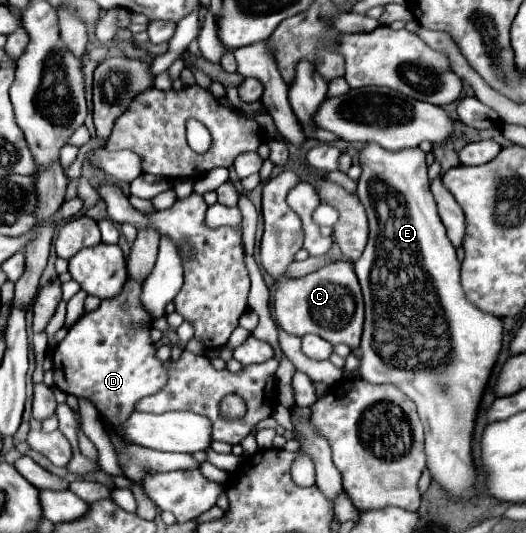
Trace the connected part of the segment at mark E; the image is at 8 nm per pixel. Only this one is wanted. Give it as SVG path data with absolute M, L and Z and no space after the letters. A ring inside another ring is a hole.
M368 143L362 153L360 153L360 167L362 167L362 177L358 181L358 197L366 209L368 221L370 221L370 239L368 245L362 253L362 257L354 263L358 281L362 285L362 295L364 295L364 303L366 303L366 321L364 321L364 333L362 333L362 365L360 365L360 377L364 377L370 383L392 383L398 389L402 389L416 405L418 405L418 413L420 419L424 423L424 431L426 431L426 469L432 477L432 481L436 481L446 493L452 495L452 499L456 501L470 501L476 493L476 467L474 467L474 459L472 459L472 435L474 435L474 425L476 425L476 415L478 415L478 407L482 401L482 395L488 387L492 369L498 361L500 349L502 349L502 321L494 315L486 315L484 311L478 311L466 297L460 285L460 261L456 259L456 249L452 247L446 229L438 217L436 211L436 203L430 195L430 183L428 183L428 173L426 173L426 155L424 151L416 149L400 149L400 151L388 151L378 147L376 143Z

